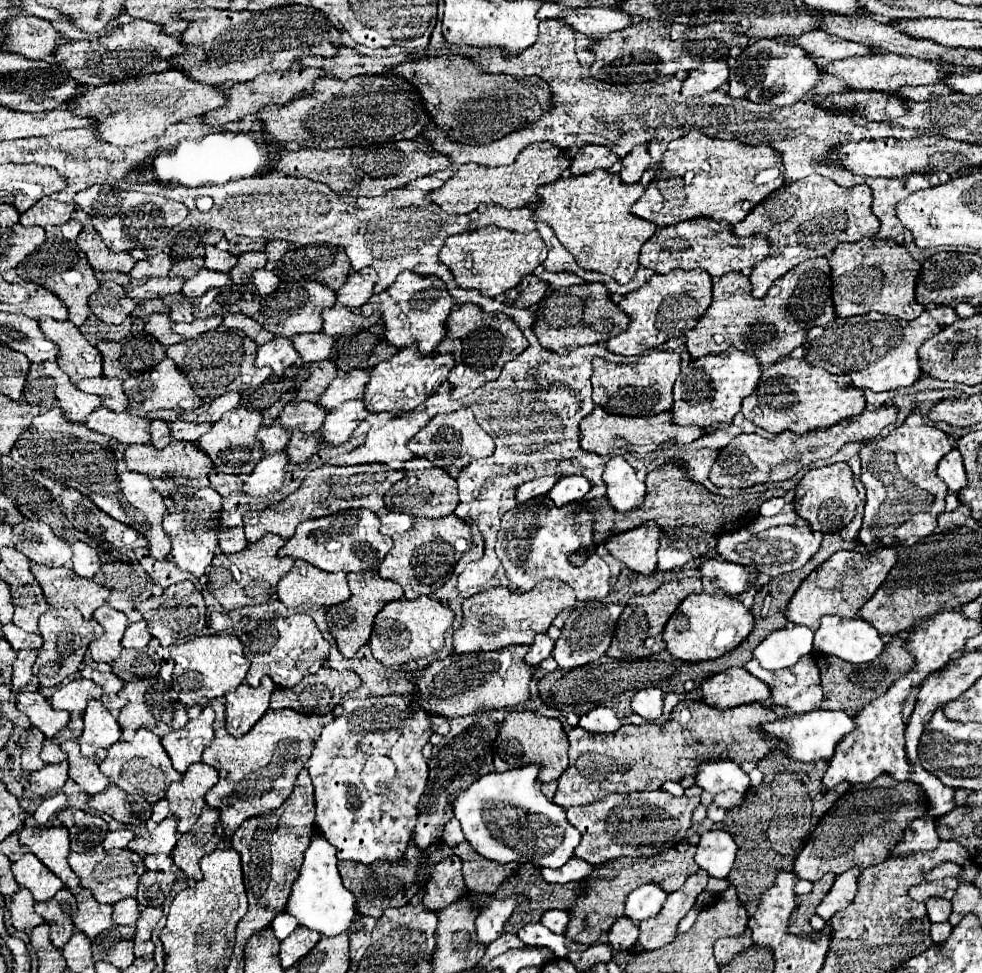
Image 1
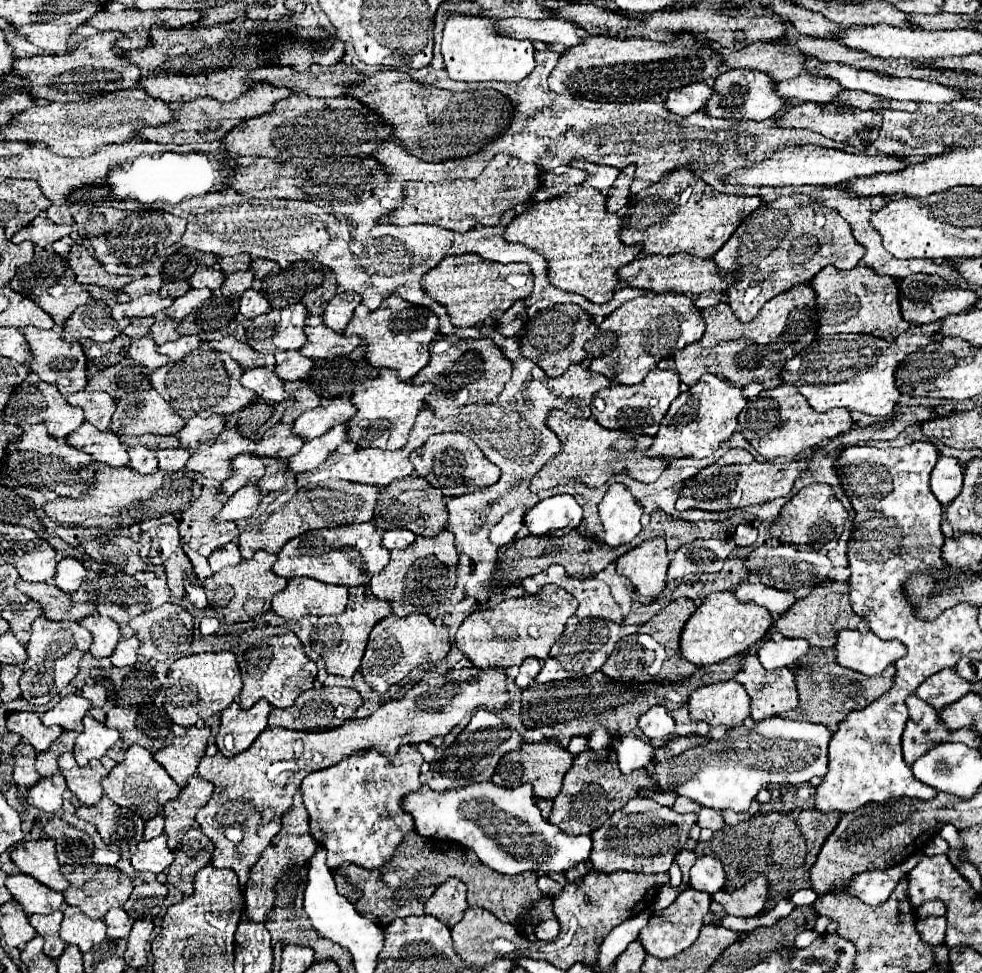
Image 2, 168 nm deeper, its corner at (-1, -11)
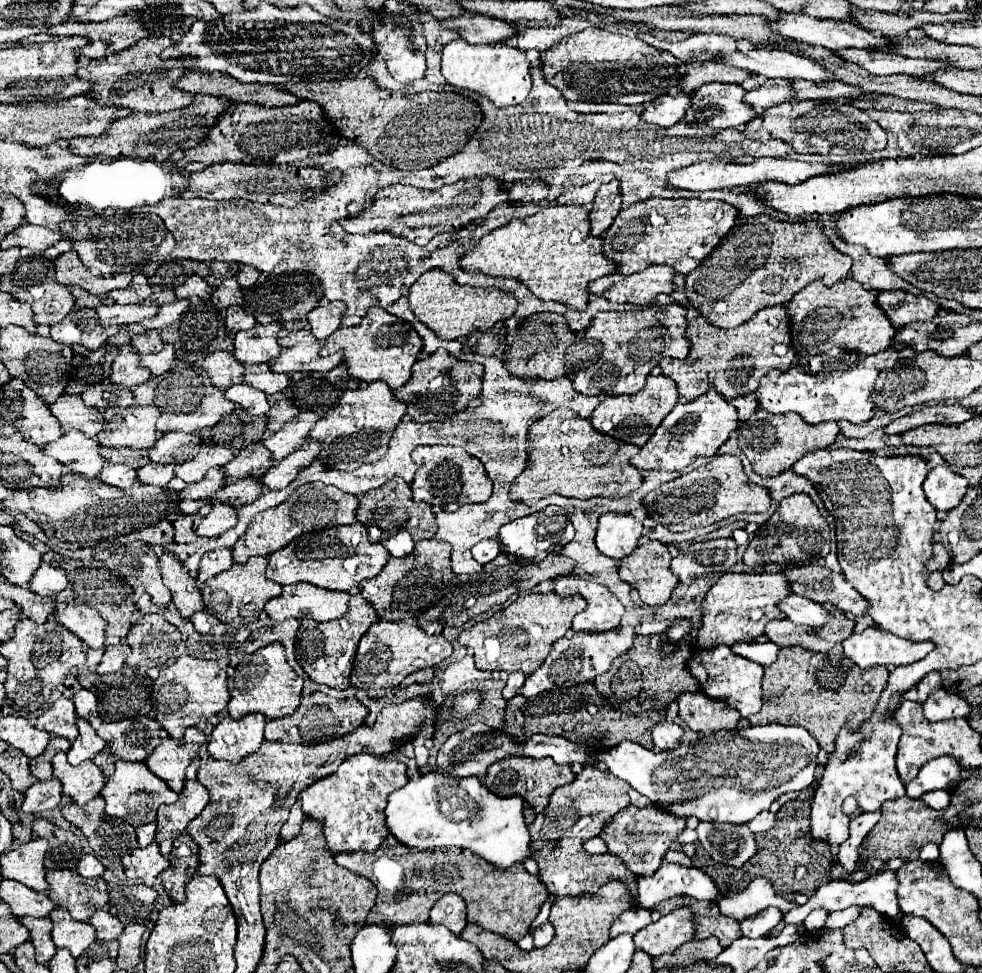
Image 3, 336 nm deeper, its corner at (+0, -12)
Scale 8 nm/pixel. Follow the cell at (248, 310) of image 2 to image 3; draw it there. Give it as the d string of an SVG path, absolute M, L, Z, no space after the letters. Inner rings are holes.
M231 305L231 307L227 307L225 325L229 331L245 331L255 325L255 317L251 313L247 313L241 305Z

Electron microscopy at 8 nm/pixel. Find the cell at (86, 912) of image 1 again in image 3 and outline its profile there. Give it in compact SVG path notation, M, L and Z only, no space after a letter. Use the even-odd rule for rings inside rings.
M55 907L49 915L53 921L51 939L57 947L65 947L73 957L79 957L97 937L97 931L89 923L81 923L71 919L69 911L63 907Z

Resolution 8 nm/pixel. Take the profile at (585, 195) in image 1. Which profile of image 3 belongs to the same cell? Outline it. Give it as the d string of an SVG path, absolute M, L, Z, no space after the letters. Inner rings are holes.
M555 205L525 219L511 219L507 225L485 235L473 251L465 253L461 265L467 271L483 271L497 277L523 279L539 299L567 303L569 307L579 311L585 311L589 305L589 283L603 275L615 273L617 269L615 261L603 255L603 237L591 235L589 211L583 205Z

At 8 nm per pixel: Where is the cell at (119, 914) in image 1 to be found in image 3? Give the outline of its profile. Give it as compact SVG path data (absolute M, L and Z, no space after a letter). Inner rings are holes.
M95 911L89 923L97 929L97 939L117 939L123 933L123 923L107 911Z

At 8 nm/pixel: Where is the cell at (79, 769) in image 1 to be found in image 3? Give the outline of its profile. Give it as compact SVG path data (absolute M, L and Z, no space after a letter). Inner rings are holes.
M59 751L51 763L53 775L63 783L63 793L69 795L77 805L87 805L101 793L105 779L93 761L83 761L81 765L73 767L69 765L67 755Z

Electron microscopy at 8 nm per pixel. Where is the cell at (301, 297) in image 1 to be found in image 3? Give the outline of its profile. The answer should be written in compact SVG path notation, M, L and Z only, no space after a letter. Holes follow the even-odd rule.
M273 321L269 325L257 323L247 331L239 331L235 335L235 357L245 365L271 363L283 351L283 347L279 345L281 331L281 321Z

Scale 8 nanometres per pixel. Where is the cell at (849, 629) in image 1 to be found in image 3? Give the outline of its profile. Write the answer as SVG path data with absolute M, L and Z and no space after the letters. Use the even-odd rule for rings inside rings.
M867 627L863 633L853 633L843 641L845 657L861 669L909 665L925 657L931 649L933 645L929 641L909 641L875 627Z

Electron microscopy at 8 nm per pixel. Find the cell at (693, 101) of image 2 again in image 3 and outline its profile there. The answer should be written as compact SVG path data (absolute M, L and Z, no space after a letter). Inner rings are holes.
M679 93L675 97L661 95L653 101L651 107L647 107L643 111L641 117L647 123L655 123L655 125L661 125L661 127L671 127L685 117L689 107L691 107L691 95L687 95L687 93Z

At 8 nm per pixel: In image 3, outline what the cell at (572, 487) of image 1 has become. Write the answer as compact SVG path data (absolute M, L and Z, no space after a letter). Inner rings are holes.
M549 505L533 515L509 521L507 525L503 525L503 529L499 531L499 539L503 543L503 549L507 553L511 553L517 559L525 559L525 561L539 561L543 559L549 549L557 549L561 545L565 545L567 541L571 541L571 537L575 535L575 529L567 517L567 513L563 513L561 507L557 505Z

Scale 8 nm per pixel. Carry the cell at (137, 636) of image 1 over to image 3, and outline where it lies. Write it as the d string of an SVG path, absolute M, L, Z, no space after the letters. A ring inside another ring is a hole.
M121 643L121 645L111 645L105 649L105 655L97 667L97 673L99 675L105 675L105 673L113 673L113 671L119 671L123 665L125 665L125 659L131 655L131 647L127 643Z

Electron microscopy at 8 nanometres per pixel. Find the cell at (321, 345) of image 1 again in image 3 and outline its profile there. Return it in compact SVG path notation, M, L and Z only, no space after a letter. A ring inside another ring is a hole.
M259 363L259 365L247 367L245 383L265 391L267 395L273 395L273 393L285 391L285 387L291 383L291 375L269 371L269 363Z

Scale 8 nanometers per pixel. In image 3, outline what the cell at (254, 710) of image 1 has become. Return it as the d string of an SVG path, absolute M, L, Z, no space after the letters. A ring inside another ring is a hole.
M249 713L241 719L225 715L213 729L207 751L215 759L237 763L245 755L255 753L259 749L259 745L263 743L263 727L263 713Z

